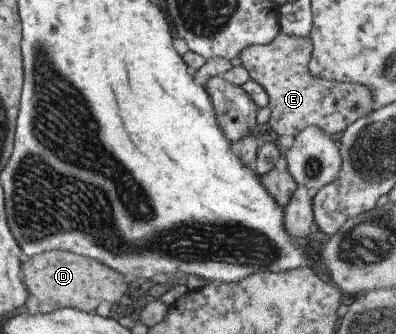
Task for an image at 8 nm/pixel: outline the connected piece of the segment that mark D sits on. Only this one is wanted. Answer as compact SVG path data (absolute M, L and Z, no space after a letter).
M43 252L39 256L33 256L23 276L27 292L31 292L31 296L39 300L39 312L51 312L57 308L93 312L101 302L109 302L111 305L118 303L127 288L122 274L95 260L69 252Z

